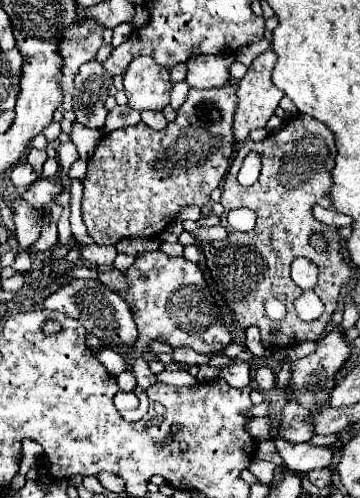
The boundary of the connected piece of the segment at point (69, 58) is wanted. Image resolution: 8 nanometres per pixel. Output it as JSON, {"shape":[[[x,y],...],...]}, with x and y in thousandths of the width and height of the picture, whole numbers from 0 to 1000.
{"shape":[[[228,38],[194,54],[172,74],[172,114],[178,114],[178,143],[172,143],[172,187],[178,187],[178,219],[200,219],[206,195],[206,155],[228,127],[244,127],[267,114],[267,102],[283,90],[283,54],[250,46],[250,38]]]}

